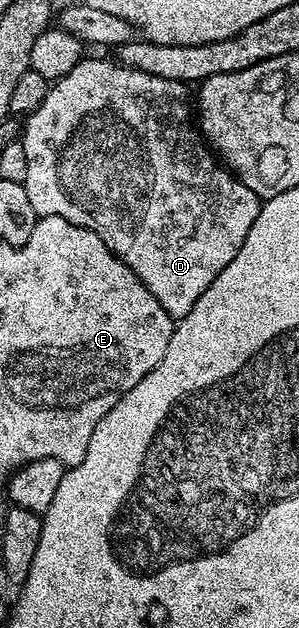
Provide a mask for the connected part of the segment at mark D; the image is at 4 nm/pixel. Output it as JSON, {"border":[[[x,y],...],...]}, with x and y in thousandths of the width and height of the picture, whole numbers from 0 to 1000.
{"border":[[[278,91],[254,110],[241,110],[241,116],[171,137],[161,154],[147,154],[140,166],[104,183],[84,185],[80,207],[67,220],[80,231],[80,245],[94,248],[94,282],[84,288],[94,320],[107,320],[107,333],[120,333],[130,346],[214,346],[214,352],[241,352],[241,358],[318,368],[334,384],[348,384],[348,390],[375,396],[385,409],[415,416],[415,422],[428,422],[428,428],[441,428],[441,435],[455,435],[455,441],[482,447],[508,473],[522,473],[522,479],[548,486],[569,506],[592,511],[622,503],[629,492],[642,492],[656,479],[669,479],[669,467],[682,467],[682,460],[696,460],[696,454],[722,447],[736,428],[749,428],[749,422],[763,422],[763,416],[789,409],[803,390],[816,390],[816,377],[829,377],[829,365],[843,365],[843,352],[856,352],[870,318],[853,304],[829,301],[829,295],[806,291],[732,258],[719,242],[682,226],[642,188],[642,145],[625,134],[565,127],[562,123],[498,119],[468,110],[441,110],[378,92],[368,94]]]}

